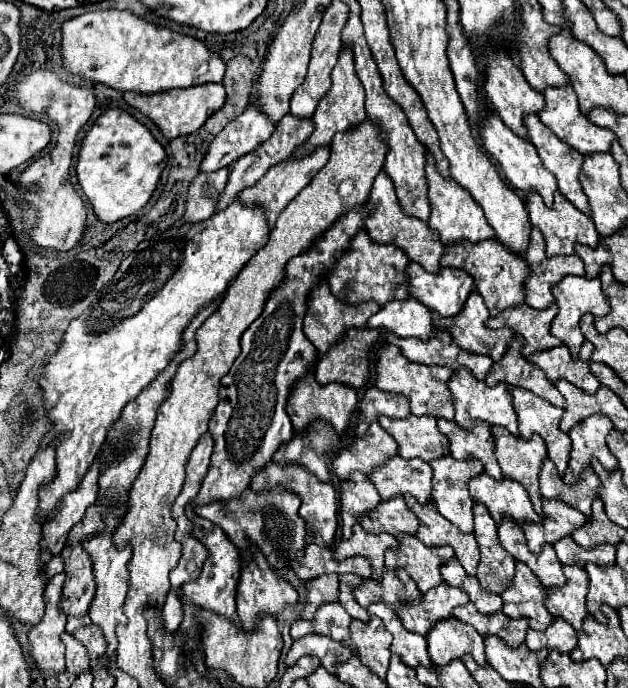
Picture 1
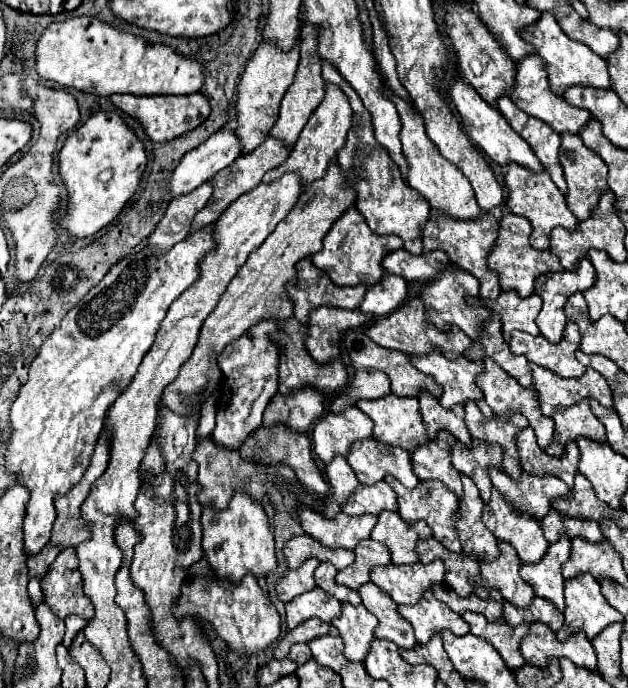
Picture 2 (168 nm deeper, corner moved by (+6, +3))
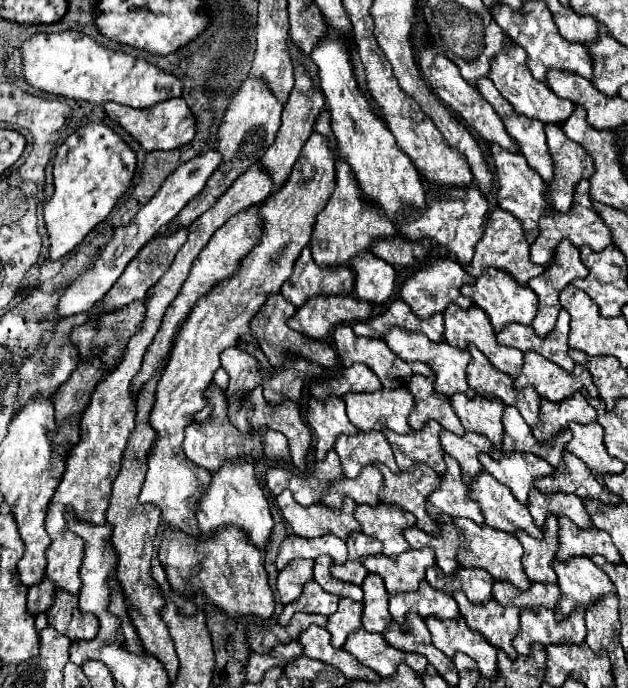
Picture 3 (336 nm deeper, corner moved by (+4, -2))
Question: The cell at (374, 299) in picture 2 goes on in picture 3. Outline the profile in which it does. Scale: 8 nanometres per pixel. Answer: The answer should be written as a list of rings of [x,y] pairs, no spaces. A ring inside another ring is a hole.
[[[369,251],[359,253],[359,257],[353,261],[355,297],[373,305],[385,305],[395,293],[395,269]]]

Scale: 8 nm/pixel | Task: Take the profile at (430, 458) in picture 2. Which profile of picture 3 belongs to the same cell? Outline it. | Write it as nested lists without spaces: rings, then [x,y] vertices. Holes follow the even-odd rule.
[[[429,421],[423,431],[411,431],[409,435],[399,435],[387,431],[385,437],[391,443],[395,461],[401,471],[413,471],[421,463],[431,467],[437,475],[445,471],[445,451],[439,443],[439,433],[443,427],[437,421]]]

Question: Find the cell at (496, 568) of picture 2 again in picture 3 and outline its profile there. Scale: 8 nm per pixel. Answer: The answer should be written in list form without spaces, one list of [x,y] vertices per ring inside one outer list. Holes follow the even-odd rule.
[[[453,519],[455,525],[461,529],[461,533],[467,537],[471,549],[469,551],[459,551],[459,565],[473,569],[485,569],[495,581],[507,581],[513,587],[517,587],[519,591],[527,591],[531,587],[531,581],[527,579],[523,567],[521,567],[521,555],[523,555],[523,547],[519,543],[519,539],[515,535],[491,529],[491,527],[481,527],[475,521],[469,519]]]

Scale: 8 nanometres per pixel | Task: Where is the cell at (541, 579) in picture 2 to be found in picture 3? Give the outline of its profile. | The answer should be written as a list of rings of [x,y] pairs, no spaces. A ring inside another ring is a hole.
[[[547,515],[547,523],[543,527],[543,539],[537,541],[533,537],[527,537],[523,531],[517,533],[521,539],[521,545],[525,549],[523,553],[523,569],[533,583],[551,583],[557,585],[555,571],[553,571],[553,561],[555,561],[555,551],[559,545],[559,523],[555,515]]]

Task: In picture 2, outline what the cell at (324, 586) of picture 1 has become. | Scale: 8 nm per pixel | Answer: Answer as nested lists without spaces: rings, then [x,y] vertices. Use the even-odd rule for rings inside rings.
[[[309,558],[305,560],[297,570],[289,570],[285,572],[285,576],[281,576],[277,582],[275,582],[275,592],[277,592],[277,598],[281,602],[289,602],[291,598],[307,592],[307,590],[313,590],[313,572],[317,568],[317,558]]]

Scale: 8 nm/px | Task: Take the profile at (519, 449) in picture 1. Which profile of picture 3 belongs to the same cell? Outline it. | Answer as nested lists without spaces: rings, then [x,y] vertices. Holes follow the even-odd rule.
[[[457,393],[451,397],[451,405],[461,419],[465,431],[471,433],[481,433],[493,443],[493,459],[501,459],[501,443],[503,443],[503,411],[505,405],[499,399],[485,399],[485,397],[475,397],[469,399],[463,393]]]

